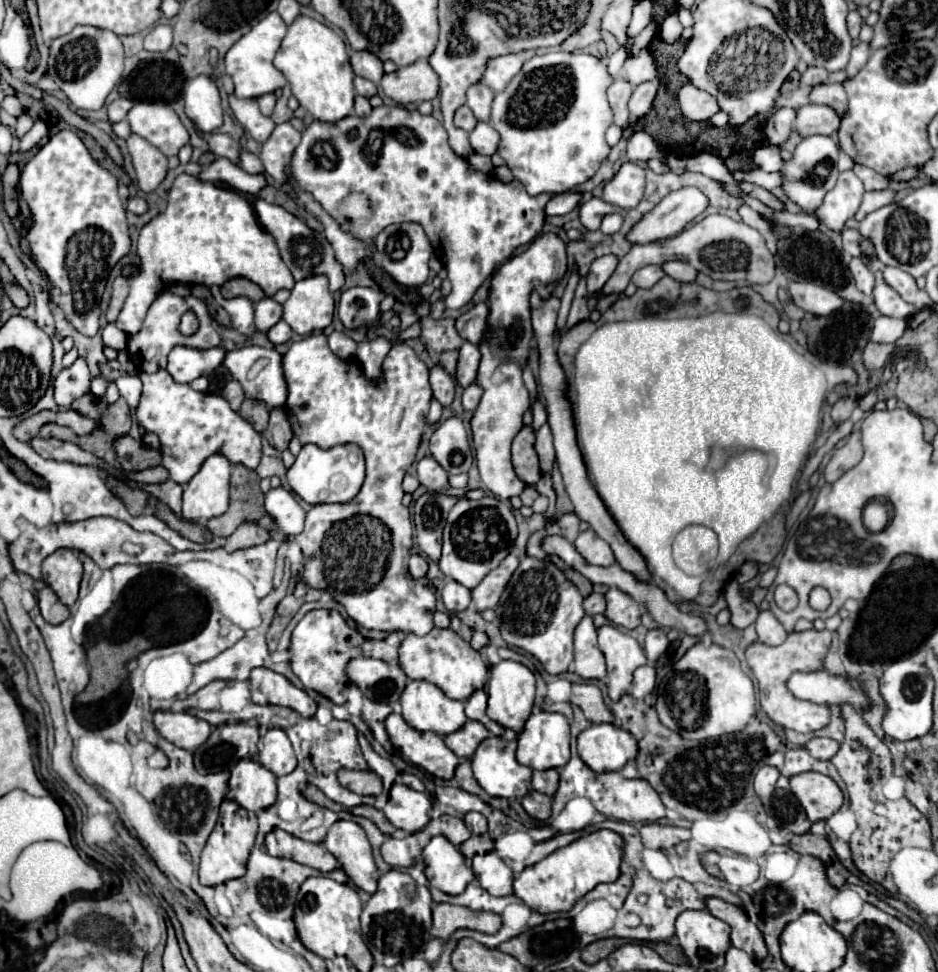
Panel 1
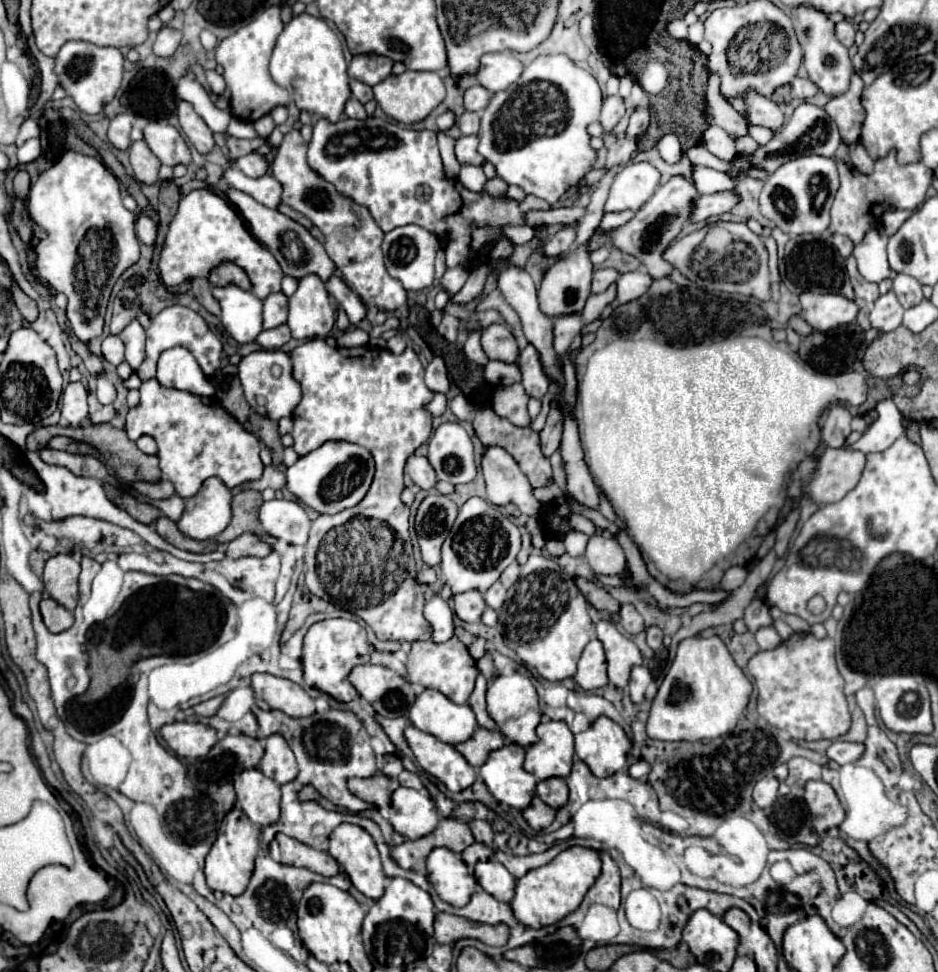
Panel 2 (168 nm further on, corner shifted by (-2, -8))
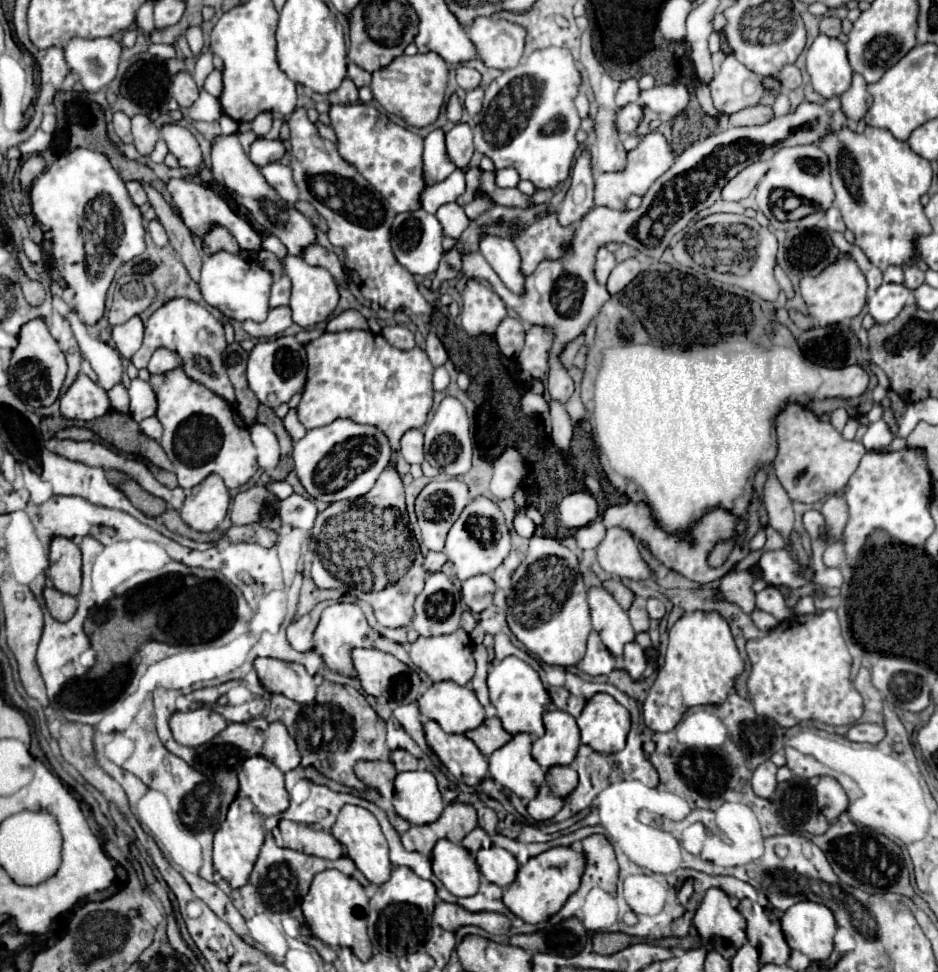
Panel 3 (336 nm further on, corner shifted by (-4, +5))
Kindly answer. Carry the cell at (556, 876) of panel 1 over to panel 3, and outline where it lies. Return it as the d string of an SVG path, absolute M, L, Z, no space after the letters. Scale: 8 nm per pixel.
M568 846L552 848L548 852L542 852L540 856L534 856L524 866L520 866L516 880L504 890L502 902L514 916L522 918L528 924L546 922L564 906L568 896L576 892L576 888L580 886L580 872L584 872L582 852L576 852Z

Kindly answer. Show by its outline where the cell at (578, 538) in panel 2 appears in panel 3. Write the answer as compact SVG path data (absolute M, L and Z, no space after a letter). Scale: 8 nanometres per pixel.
M598 518L598 520L590 522L588 526L576 530L576 542L582 550L590 550L590 548L596 548L602 542L604 534L606 534L606 528L604 528L602 520Z

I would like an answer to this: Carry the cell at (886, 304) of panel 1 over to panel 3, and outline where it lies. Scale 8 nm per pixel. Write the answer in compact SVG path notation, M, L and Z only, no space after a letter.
M882 284L868 300L868 312L878 324L894 320L898 312L908 304L910 290L904 284Z

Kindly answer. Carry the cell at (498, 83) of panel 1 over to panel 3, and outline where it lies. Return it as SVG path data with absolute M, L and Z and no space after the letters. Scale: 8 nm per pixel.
M476 16L466 32L476 44L478 58L490 68L514 68L524 54L526 30L518 24L506 22L502 18Z

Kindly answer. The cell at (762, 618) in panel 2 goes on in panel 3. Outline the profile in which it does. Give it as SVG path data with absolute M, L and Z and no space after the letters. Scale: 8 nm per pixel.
M768 586L768 588L764 588L762 592L756 594L756 608L776 616L778 620L786 620L790 616L790 608L786 606L784 596L774 586Z

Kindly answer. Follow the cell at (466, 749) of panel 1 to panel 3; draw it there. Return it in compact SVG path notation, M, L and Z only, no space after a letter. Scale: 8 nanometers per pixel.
M496 716L486 718L482 726L474 728L474 730L468 730L466 736L478 746L478 750L484 756L490 756L494 750L502 748L504 744L508 744L512 740L512 736L502 728L502 724L500 724L500 720Z

